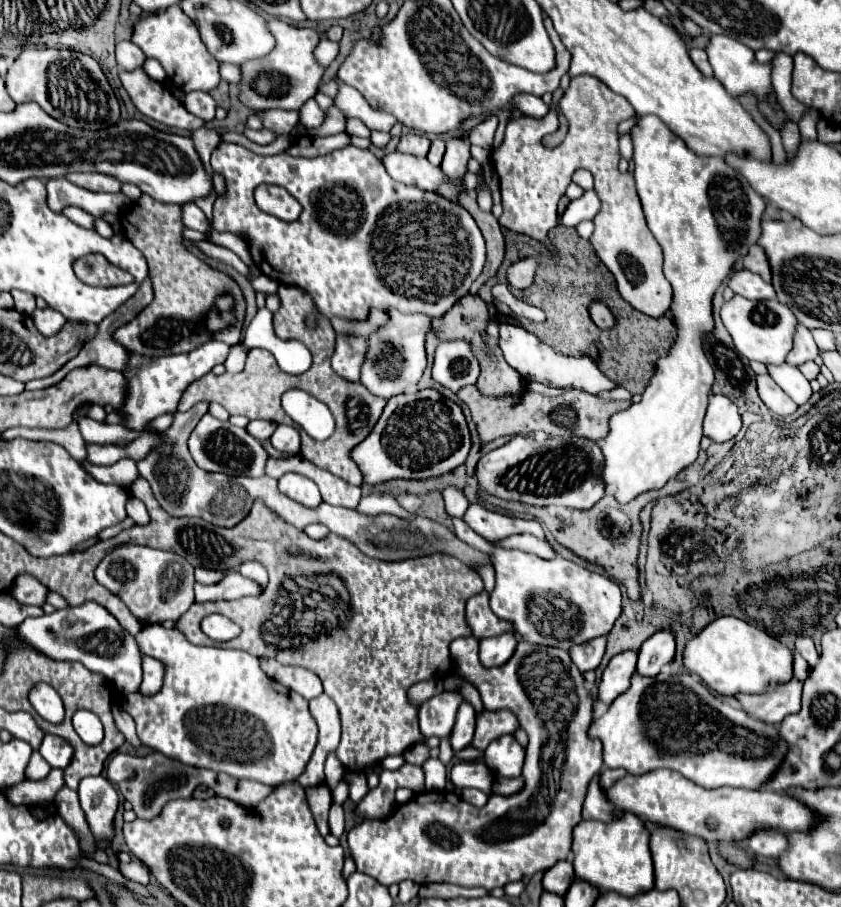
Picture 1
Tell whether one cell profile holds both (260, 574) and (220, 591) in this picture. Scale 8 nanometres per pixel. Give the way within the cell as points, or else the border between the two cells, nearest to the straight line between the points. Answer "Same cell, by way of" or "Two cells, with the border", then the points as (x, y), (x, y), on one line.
Two cells, with the border (237, 569), (238, 572), (244, 578), (250, 579), (252, 582), (255, 582), (260, 587), (261, 591)

